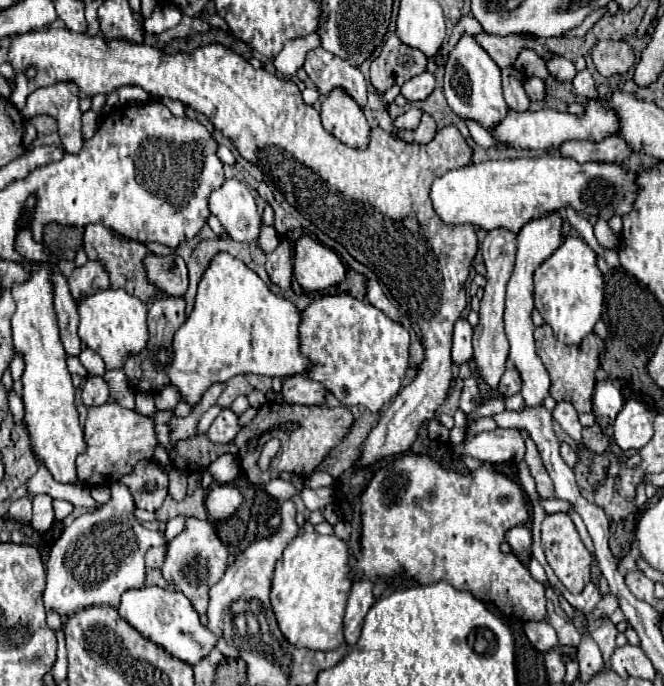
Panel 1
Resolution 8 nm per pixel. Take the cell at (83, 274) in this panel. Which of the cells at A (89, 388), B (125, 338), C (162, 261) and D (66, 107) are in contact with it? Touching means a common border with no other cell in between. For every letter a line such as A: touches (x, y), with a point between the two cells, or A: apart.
A: apart
B: touches (93, 293)
C: apart
D: apart

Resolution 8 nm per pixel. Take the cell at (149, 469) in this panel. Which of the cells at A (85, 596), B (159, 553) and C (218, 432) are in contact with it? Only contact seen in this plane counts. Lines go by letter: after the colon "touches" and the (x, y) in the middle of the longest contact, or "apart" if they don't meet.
A: touches (129, 492)
B: apart
C: apart

